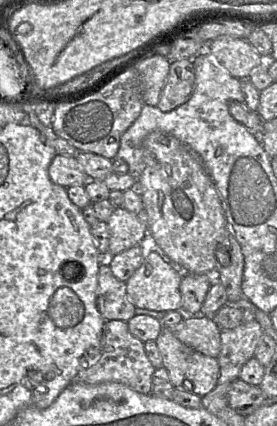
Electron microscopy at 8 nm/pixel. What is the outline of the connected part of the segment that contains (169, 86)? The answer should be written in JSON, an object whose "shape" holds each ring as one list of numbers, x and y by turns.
{"shape":[[193,59,172,62,157,107,170,112,187,102,193,93,195,69]]}

